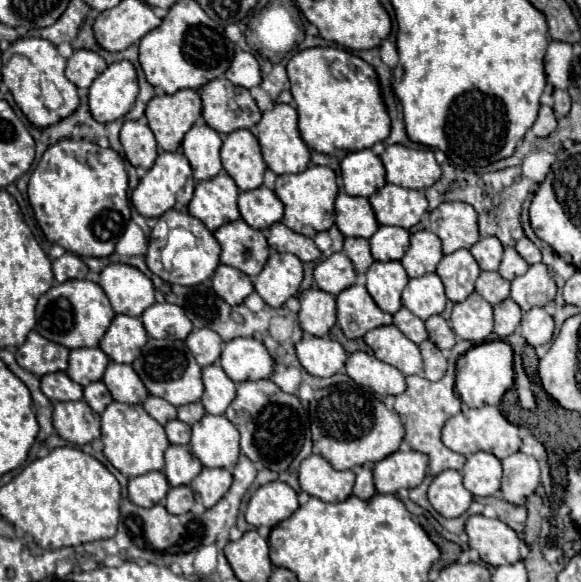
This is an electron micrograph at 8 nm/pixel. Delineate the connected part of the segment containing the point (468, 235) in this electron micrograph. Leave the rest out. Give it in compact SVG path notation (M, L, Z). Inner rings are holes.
M444 202L436 210L432 210L430 212L430 230L442 240L444 254L452 254L458 248L472 248L480 240L480 236L478 236L478 214L466 202Z

